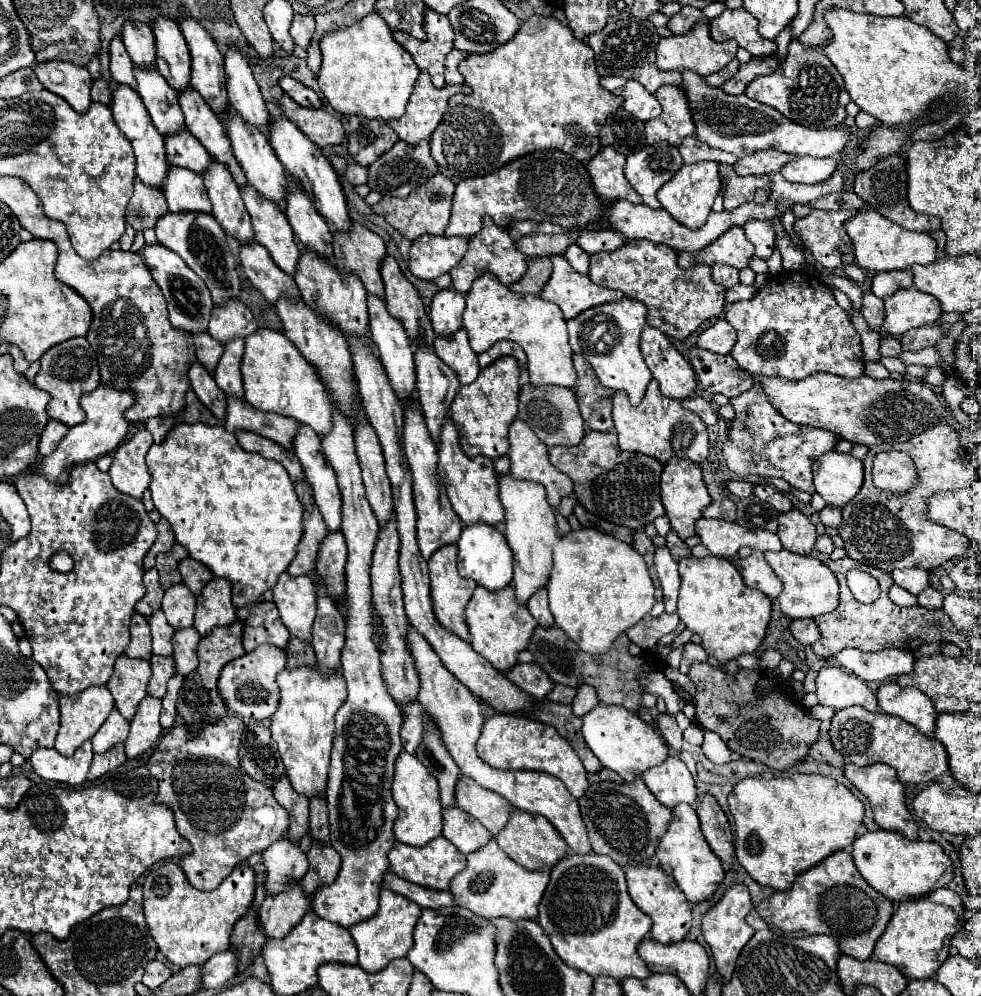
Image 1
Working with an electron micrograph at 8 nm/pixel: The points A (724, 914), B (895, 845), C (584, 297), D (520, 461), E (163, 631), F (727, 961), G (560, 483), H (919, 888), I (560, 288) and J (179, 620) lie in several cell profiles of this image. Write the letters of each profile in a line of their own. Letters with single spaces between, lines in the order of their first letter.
A F
B H
C I
D G
E
J

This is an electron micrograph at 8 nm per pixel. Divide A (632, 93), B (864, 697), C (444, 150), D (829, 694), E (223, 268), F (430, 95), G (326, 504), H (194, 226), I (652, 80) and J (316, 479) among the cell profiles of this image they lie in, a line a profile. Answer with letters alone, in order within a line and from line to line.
A
B D
C
E H
F
G J
I

